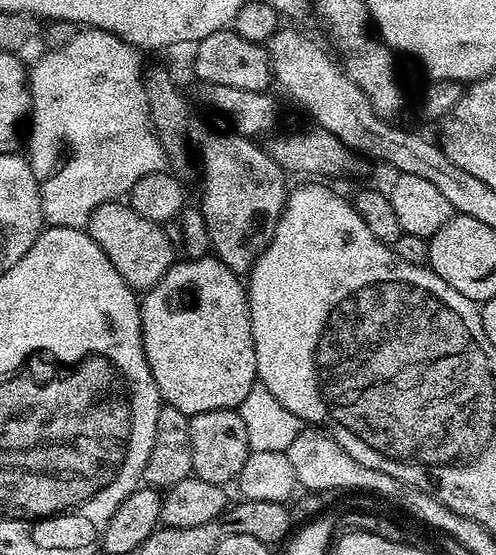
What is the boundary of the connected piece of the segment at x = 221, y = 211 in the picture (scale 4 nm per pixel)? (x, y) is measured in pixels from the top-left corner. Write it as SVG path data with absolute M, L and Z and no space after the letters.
M235 130L229 132L212 132L209 136L204 136L200 140L200 160L198 156L198 176L200 172L200 201L198 207L202 218L206 218L206 230L210 230L210 242L212 243L212 252L216 259L221 260L231 272L237 274L247 274L251 272L253 266L256 264L261 254L266 250L266 246L274 238L274 230L278 226L280 216L284 212L284 203L288 201L288 194L290 191L290 184L287 184L286 173L283 168L278 166L278 162L274 162L274 158L268 153L267 147L261 146L260 148L257 141L250 136L241 136Z

